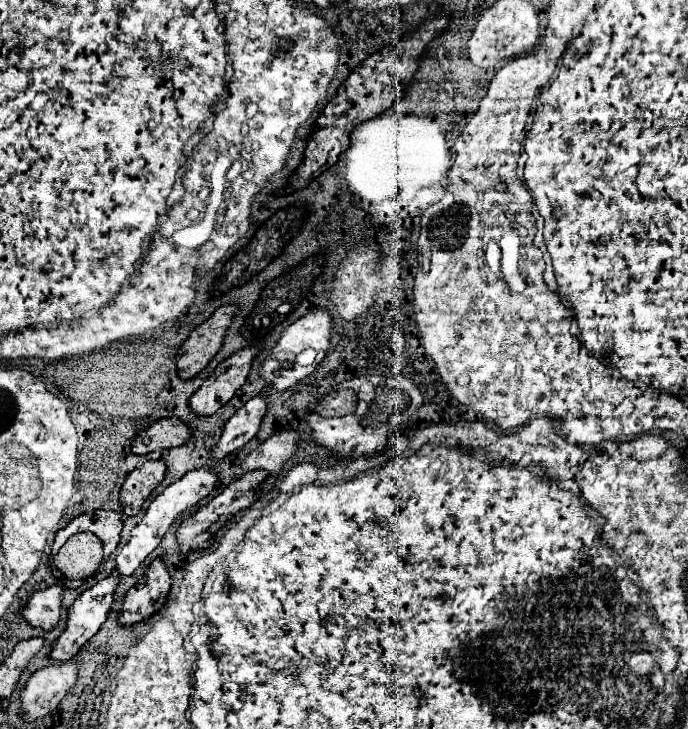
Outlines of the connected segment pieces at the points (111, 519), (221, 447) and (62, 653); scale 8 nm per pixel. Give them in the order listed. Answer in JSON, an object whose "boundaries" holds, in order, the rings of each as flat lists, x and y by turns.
{"boundaries":[[[104,509,78,515,60,531,60,535,58,535,58,537,62,537,60,543,64,543,70,535,74,535,78,531,90,531,90,533,94,533,102,539,104,561,106,561,120,541,120,533,122,533,122,527,124,527,122,517,124,517,122,511,104,511]],[[254,395,248,399,226,423,222,437,216,445,216,451,212,453,216,459,226,457,228,453,240,449,246,445,256,433,262,423,264,413,268,411,268,397,266,395]],[[114,569,110,577,98,581,96,585,92,585,90,589,86,589,86,591,72,603,72,607,68,609,66,631,64,631,64,633,60,635,60,639,54,643,52,653,50,653,54,659,58,659,58,661,68,661,68,659,72,659,72,657,78,653,78,649,80,649,92,635,96,635,96,631,100,629,100,625,108,619,108,613,110,613,110,609,112,609,112,605,114,605,114,591,116,591,116,587,120,585,120,581,122,581,122,577,120,577,120,573,116,573,116,569]]]}

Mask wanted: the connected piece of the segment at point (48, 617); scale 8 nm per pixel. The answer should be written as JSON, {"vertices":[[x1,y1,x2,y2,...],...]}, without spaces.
{"vertices":[[58,581,56,585,34,593,22,611,26,621,34,627,42,627,44,631,50,631,52,627,56,627,60,621,64,589,66,589,64,583]]}

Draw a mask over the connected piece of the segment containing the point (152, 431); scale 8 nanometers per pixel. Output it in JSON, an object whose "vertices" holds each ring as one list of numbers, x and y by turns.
{"vertices":[[166,417,140,431,132,441,132,453,146,455,158,449,170,449,184,445,192,437,192,429,178,417]]}

